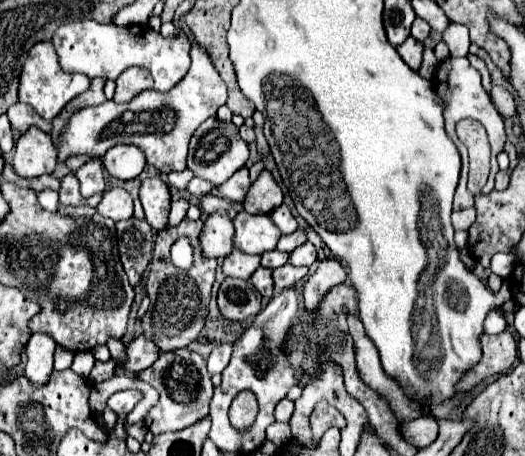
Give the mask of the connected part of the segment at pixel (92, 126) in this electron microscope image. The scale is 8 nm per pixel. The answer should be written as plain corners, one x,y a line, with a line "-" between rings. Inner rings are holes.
194,45
190,49
192,67
174,89
170,89
164,95
158,95
158,91
142,91
138,97
134,97
130,103
114,103
104,101
96,107
84,107
78,113
74,113
58,139
54,139
54,147
58,151
58,163
64,163
72,155
86,155
86,157
102,157
110,147
128,143
136,145
144,151
146,161
154,165
160,173
172,173
172,171
184,171
186,169
186,155
188,155
188,143
196,127
200,127
202,121
208,117
214,117
218,107
226,103
226,83
218,75
214,63
210,61
206,49
200,45
-
162,111
174,113
174,127
166,129
162,123

